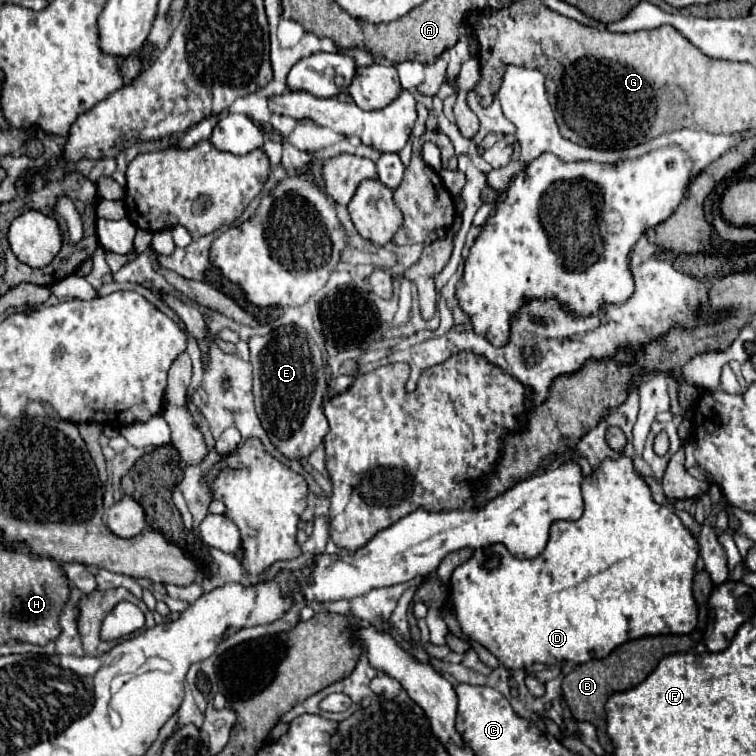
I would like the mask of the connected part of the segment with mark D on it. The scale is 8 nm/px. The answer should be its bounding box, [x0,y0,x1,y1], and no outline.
[450,456,700,670]

